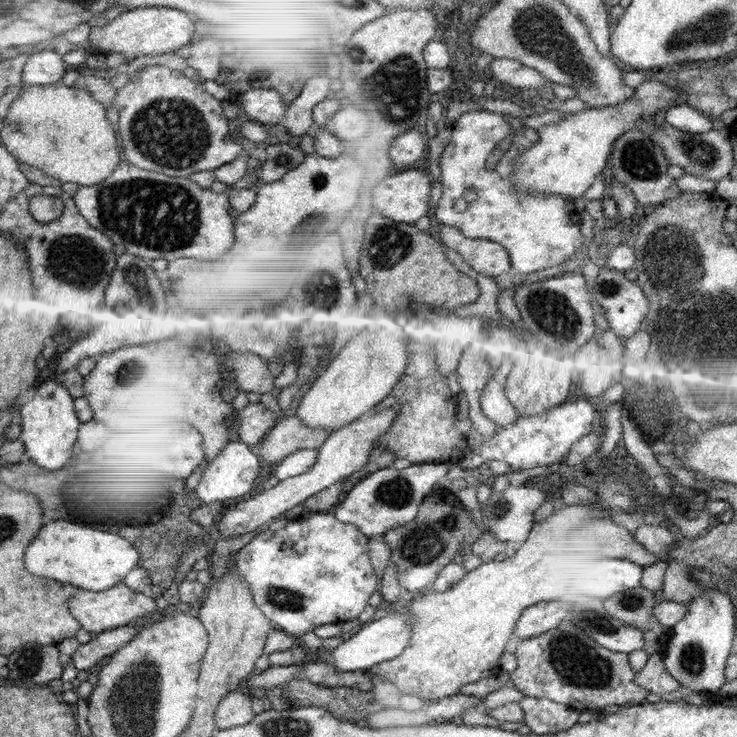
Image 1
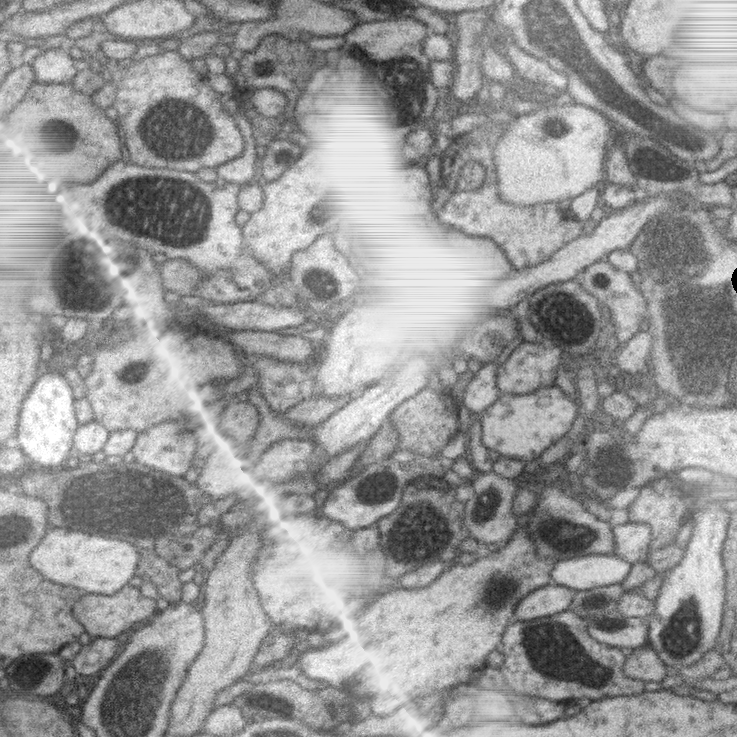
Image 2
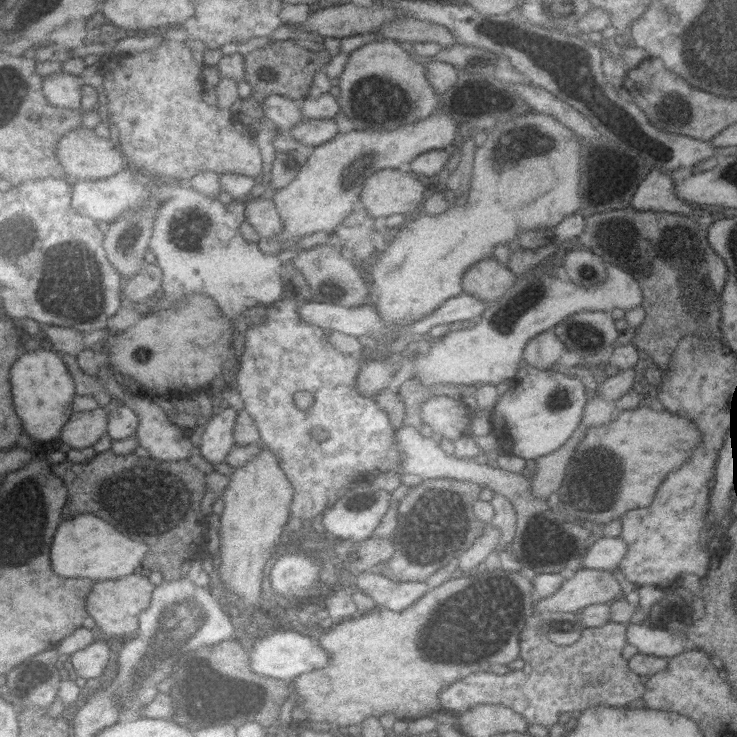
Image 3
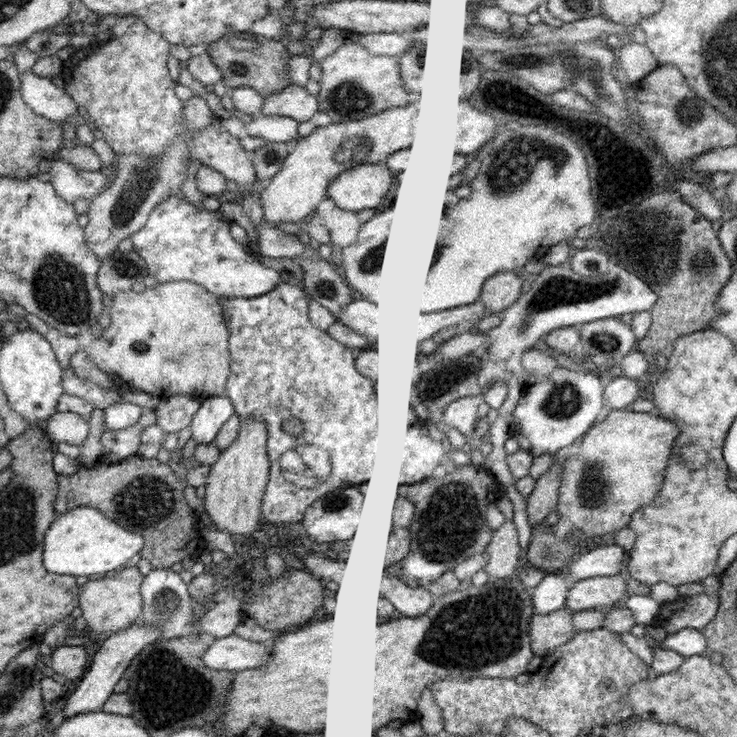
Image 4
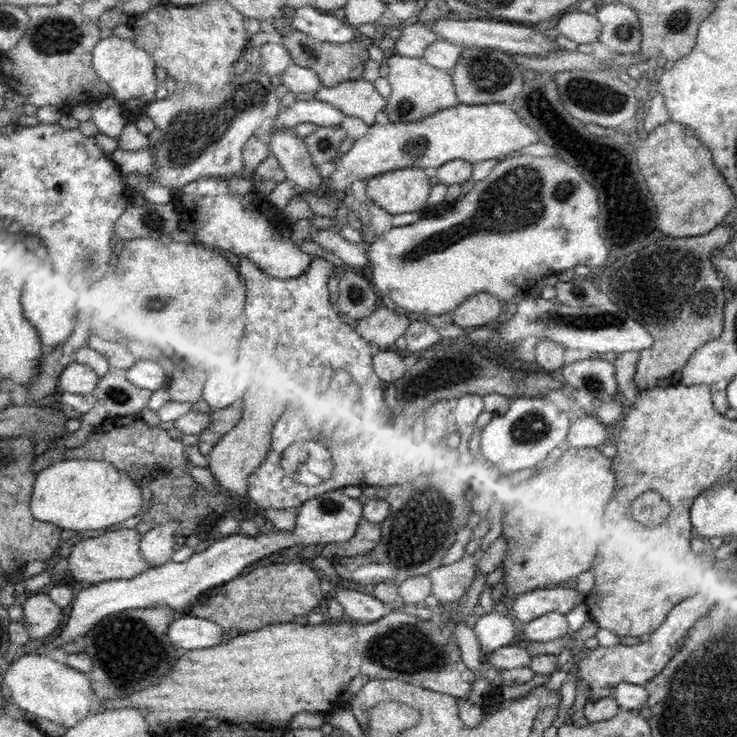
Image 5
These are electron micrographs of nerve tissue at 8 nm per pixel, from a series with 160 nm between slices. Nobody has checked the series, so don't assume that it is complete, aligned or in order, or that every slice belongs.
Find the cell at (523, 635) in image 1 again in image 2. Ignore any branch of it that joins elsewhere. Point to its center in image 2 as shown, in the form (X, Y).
(551, 600)

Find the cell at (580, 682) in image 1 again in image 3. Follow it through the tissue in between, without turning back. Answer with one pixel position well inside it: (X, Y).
(555, 680)

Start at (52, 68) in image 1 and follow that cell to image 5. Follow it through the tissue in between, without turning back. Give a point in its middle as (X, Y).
(131, 71)

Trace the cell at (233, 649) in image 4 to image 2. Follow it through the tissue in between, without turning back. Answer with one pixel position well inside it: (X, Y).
(337, 662)

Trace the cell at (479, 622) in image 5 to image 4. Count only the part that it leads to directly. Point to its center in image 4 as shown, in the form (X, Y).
(551, 594)

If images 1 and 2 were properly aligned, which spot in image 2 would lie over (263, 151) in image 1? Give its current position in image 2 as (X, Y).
(265, 146)

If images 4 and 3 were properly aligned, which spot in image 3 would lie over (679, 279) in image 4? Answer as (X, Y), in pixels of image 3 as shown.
(669, 277)

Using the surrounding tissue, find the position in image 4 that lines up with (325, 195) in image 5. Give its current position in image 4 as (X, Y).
(283, 205)

